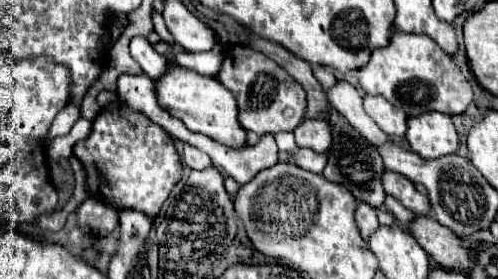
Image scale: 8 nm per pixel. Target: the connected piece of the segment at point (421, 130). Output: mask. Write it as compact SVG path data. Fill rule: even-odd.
M421 113L409 117L405 139L409 141L411 151L427 159L455 153L459 145L453 121L445 113Z

